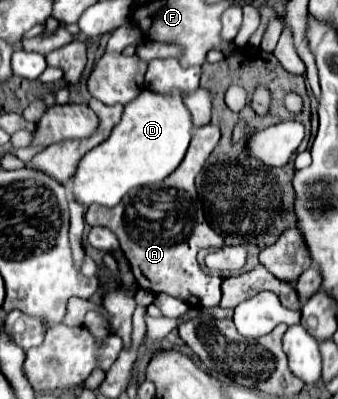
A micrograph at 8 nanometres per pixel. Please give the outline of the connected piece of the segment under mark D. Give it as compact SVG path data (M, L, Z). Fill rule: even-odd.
M144 89L130 101L112 135L82 157L72 179L74 199L84 207L90 203L114 207L131 189L134 191L164 181L182 163L192 137L192 115L184 105L184 97L186 93L182 91L160 95Z

